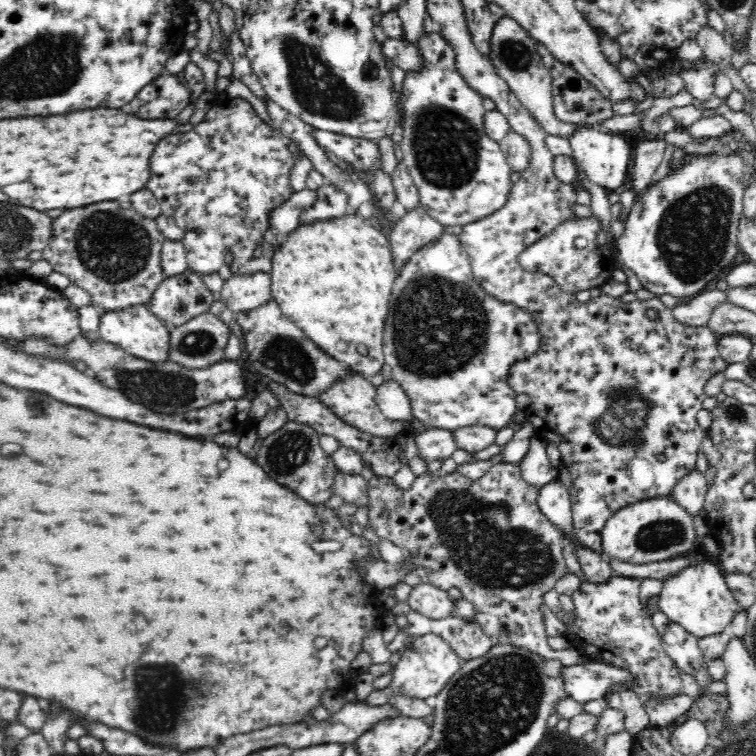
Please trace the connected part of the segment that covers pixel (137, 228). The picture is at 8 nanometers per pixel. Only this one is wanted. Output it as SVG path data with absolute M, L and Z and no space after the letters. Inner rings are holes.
M96 202L92 206L66 210L53 218L52 227L51 240L47 249L42 251L43 259L52 265L54 271L68 276L71 285L89 292L94 304L102 311L146 304L164 279L161 252L167 239L160 233L155 219L140 214L130 202Z

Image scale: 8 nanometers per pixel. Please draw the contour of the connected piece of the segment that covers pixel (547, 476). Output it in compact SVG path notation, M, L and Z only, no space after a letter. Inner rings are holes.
M534 436L530 440L530 448L526 456L523 456L522 462L518 464L522 478L528 484L542 487L559 478L559 469L552 466L546 455L546 445L545 441Z

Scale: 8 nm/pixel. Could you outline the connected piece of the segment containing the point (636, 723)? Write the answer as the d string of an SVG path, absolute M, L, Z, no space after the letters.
M632 689L614 691L607 696L608 706L624 712L625 730L632 736L650 726L650 717L643 702Z

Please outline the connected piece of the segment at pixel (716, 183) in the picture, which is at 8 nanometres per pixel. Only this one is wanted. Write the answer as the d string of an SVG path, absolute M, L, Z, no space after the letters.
M728 153L725 155L709 154L704 156L685 154L680 168L675 170L670 169L664 178L646 187L641 192L638 200L633 202L631 211L625 220L624 233L617 240L617 250L621 261L628 267L628 269L630 269L630 271L634 272L638 280L642 283L644 289L654 293L654 295L658 297L665 294L672 295L677 299L688 298L689 296L696 297L706 290L706 287L709 286L712 280L718 278L718 276L722 274L722 270L726 271L728 269L728 266L732 264L732 261L737 257L739 252L739 225L743 216L742 208L744 208L742 198L744 198L744 190L747 188L742 184L742 178L744 178L744 174L746 173L742 156L737 155L737 153Z

